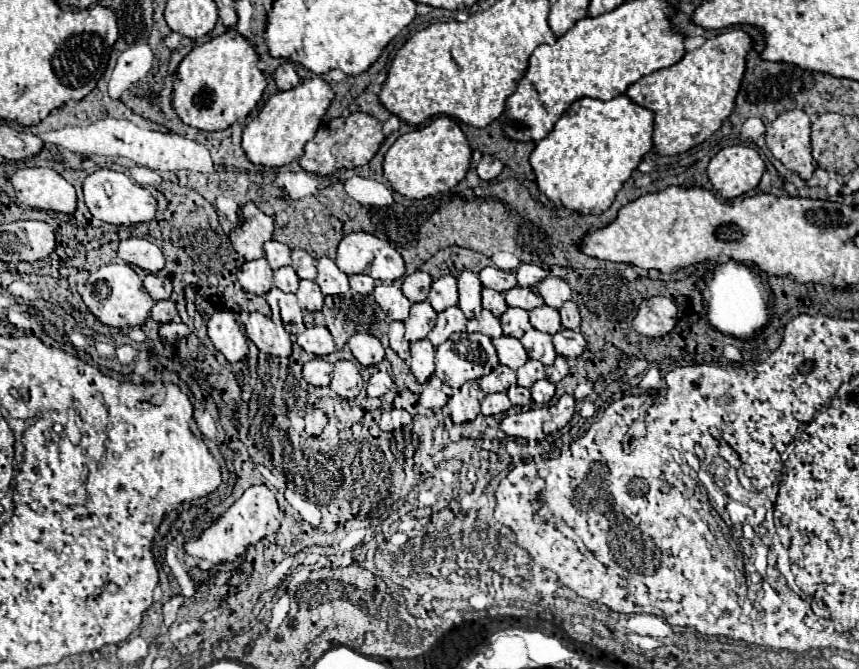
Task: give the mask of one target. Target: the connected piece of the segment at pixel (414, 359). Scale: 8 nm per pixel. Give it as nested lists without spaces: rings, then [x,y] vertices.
[[[428,339],[410,345],[410,373],[418,383],[428,381],[434,375],[434,347]]]

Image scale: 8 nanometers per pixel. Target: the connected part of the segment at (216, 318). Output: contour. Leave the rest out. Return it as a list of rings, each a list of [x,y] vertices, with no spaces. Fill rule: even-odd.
[[[216,311],[208,321],[208,337],[212,345],[226,357],[226,361],[242,361],[248,353],[246,335],[240,331],[236,319],[228,311]]]

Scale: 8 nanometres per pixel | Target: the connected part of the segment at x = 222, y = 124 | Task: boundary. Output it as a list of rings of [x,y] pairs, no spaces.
[[[236,29],[194,47],[180,61],[172,91],[172,107],[182,123],[202,131],[224,131],[232,123],[246,119],[266,89],[266,77],[256,67],[256,61],[258,53]]]

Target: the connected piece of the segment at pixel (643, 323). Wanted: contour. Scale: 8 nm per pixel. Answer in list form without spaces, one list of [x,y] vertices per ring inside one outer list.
[[[650,297],[640,303],[632,321],[636,333],[646,337],[664,337],[676,325],[676,305],[666,297]]]

